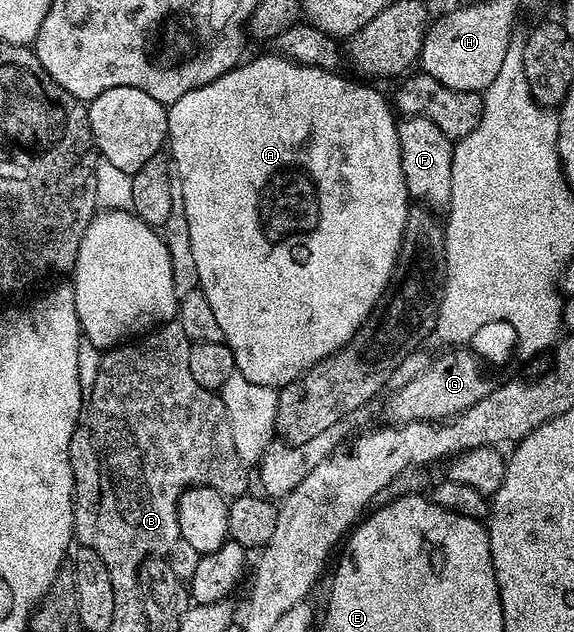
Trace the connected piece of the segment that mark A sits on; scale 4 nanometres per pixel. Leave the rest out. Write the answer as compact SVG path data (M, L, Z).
M279 56L256 58L253 60L252 66L241 64L236 67L233 73L221 76L218 82L206 84L203 90L186 92L186 96L182 96L168 106L167 145L170 147L170 161L174 167L174 174L178 179L178 198L184 204L186 224L190 224L190 248L194 248L194 260L198 267L198 280L200 281L198 288L206 296L206 300L210 300L210 308L214 308L214 316L218 320L218 325L222 327L223 342L230 348L230 352L234 352L236 373L246 376L246 380L250 380L250 384L262 384L273 388L285 386L293 382L295 378L302 377L306 371L318 365L323 358L328 358L336 351L341 350L360 331L360 327L368 321L372 309L380 301L388 286L392 270L396 267L396 257L400 254L398 244L404 239L404 225L406 224L406 205L404 206L404 202L406 203L406 180L402 176L402 156L396 149L397 123L395 121L388 122L389 99L380 98L380 94L376 90L356 90L354 83L340 82L340 76L339 73L325 72L313 66L300 66L296 62L289 62L287 58Z

